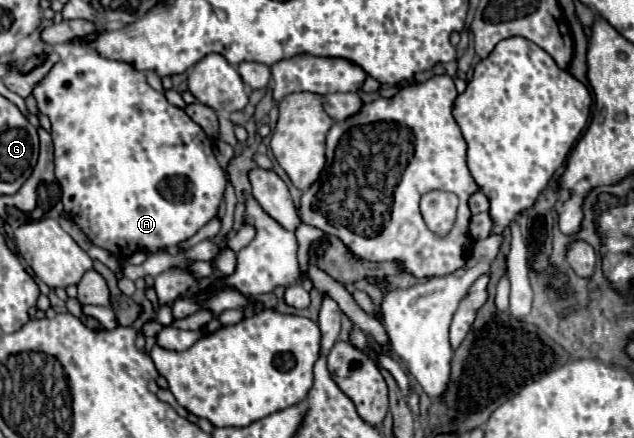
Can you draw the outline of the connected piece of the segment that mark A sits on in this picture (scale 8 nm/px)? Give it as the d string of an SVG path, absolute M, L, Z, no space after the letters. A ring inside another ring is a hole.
M79 51L71 53L67 59L59 61L41 85L33 89L33 97L37 99L37 107L43 115L51 119L53 127L53 147L55 147L55 177L63 191L63 207L65 213L75 221L75 225L91 239L93 245L107 249L115 257L127 257L127 251L139 251L139 249L167 249L171 245L179 245L187 239L191 239L203 225L207 225L219 209L219 203L223 201L225 191L225 175L223 169L217 165L217 159L213 155L213 141L205 135L205 131L183 111L167 103L165 95L151 89L145 81L143 73L137 73L137 69L129 69L129 65L121 61L109 61L93 51Z

